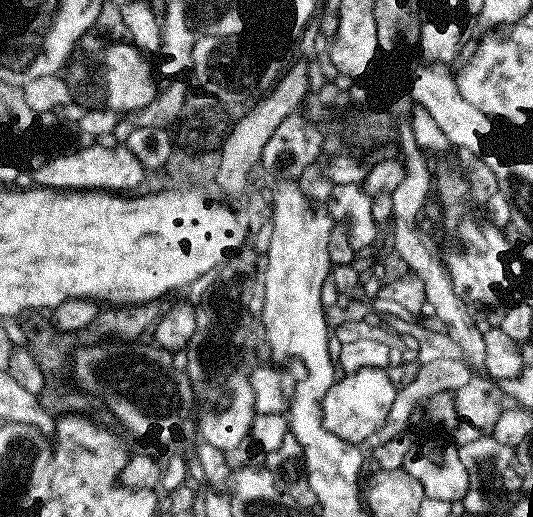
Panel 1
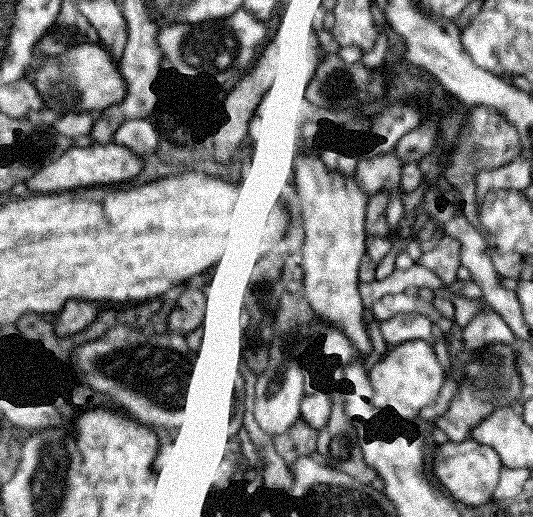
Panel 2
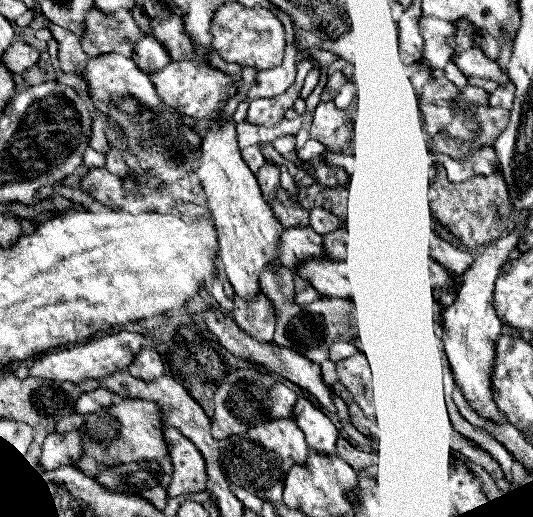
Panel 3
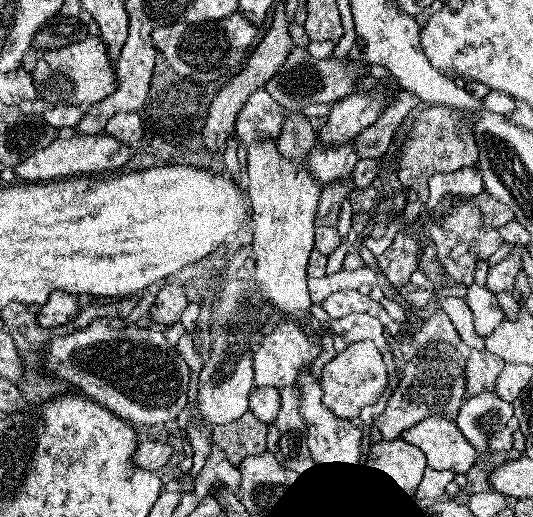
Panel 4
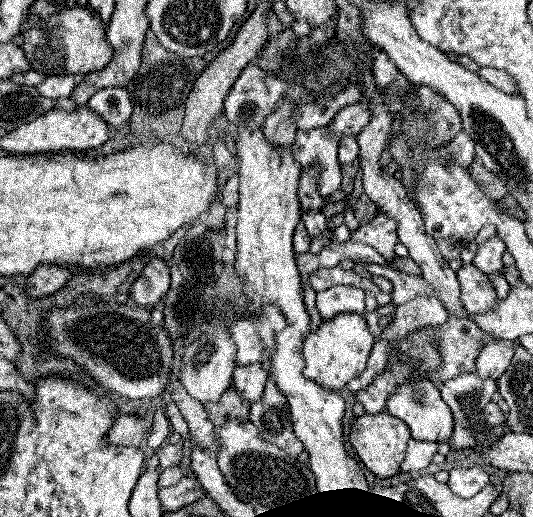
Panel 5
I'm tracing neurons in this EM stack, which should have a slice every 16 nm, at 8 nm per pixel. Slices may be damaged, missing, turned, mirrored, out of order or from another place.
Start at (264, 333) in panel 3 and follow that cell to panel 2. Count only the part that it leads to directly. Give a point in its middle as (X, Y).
(305, 130)

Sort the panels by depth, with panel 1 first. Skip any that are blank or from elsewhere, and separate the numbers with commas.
1, 5, 2, 4, 3

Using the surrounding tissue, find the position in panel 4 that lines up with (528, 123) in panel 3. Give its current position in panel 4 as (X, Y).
(523, 196)

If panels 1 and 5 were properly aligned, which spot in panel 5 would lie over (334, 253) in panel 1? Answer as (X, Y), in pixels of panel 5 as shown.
(303, 201)

